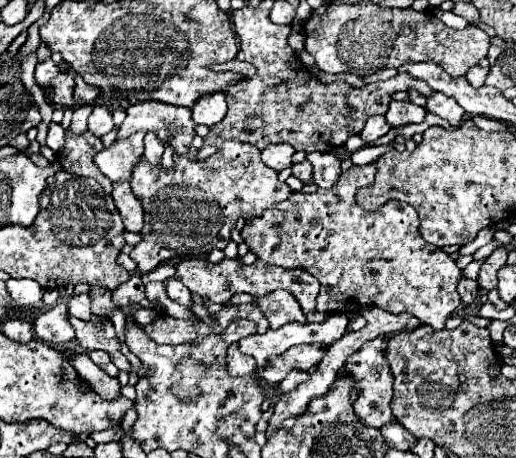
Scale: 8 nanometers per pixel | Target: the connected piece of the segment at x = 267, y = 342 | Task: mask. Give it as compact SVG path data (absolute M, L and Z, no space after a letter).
M331 314L323 324L293 322L281 326L279 330L269 328L265 334L251 334L239 340L239 350L247 356L253 356L257 368L265 368L271 356L285 354L291 346L297 344L331 346L331 342L335 342L345 334L345 326L347 326L345 314Z

